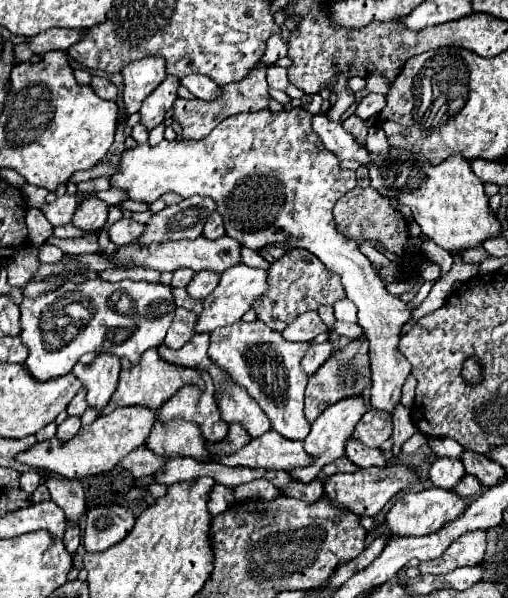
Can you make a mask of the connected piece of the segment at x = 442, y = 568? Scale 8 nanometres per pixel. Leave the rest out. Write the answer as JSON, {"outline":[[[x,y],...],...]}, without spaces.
{"outline":[[[481,530],[463,534],[463,538],[455,540],[439,560],[421,562],[419,572],[421,574],[447,574],[459,566],[479,564],[485,556],[485,544],[487,544],[485,534]]]}

